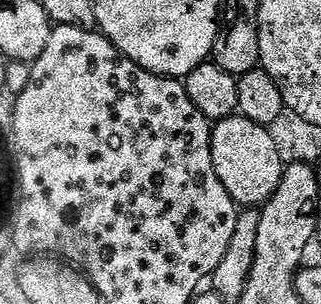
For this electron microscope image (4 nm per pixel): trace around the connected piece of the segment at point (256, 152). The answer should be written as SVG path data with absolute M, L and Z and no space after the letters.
M239 114L212 124L212 157L222 186L226 186L232 201L245 209L264 205L276 193L284 177L286 165L279 157L269 129Z

